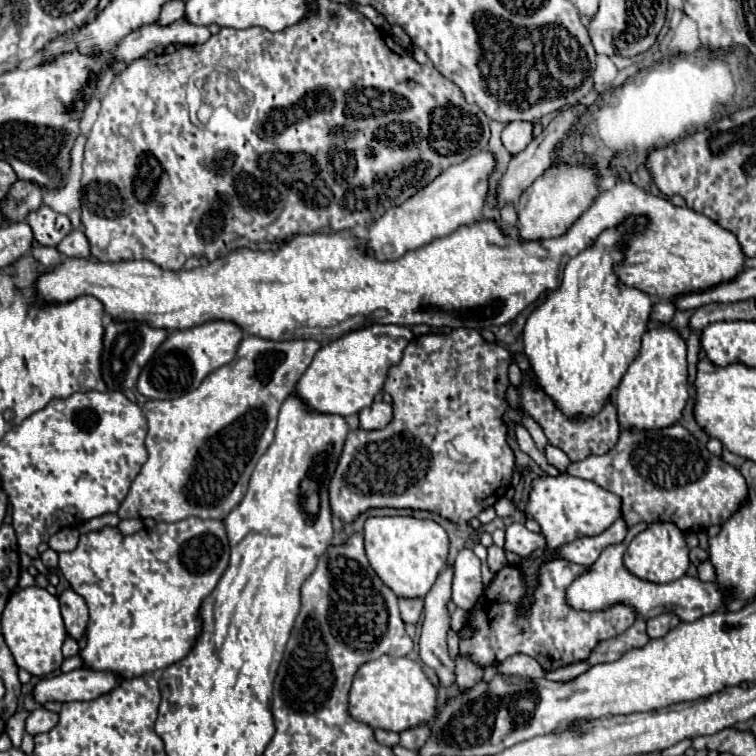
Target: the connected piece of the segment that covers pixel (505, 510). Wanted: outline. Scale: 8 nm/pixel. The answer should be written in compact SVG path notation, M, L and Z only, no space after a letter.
M502 496L502 498L496 502L494 510L496 510L498 516L510 516L510 514L516 510L516 502L510 500L510 498L506 498L506 496Z

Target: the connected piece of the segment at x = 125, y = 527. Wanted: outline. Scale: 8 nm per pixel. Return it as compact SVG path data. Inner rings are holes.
M120 520L118 530L128 536L128 534L136 534L142 528L142 520Z

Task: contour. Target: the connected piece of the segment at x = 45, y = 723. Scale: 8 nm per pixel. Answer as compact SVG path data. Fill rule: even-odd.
M38 708L38 710L32 710L30 716L26 718L26 732L36 736L40 732L48 732L52 726L56 726L56 722L58 722L58 714Z

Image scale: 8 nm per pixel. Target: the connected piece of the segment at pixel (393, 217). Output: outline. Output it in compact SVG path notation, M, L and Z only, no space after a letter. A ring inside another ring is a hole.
M482 150L460 164L450 166L434 182L430 182L420 194L414 194L408 202L396 210L388 210L368 230L368 252L380 260L396 260L404 252L420 248L436 238L452 234L456 228L478 222L488 198L488 178L496 168L496 156L490 150Z

